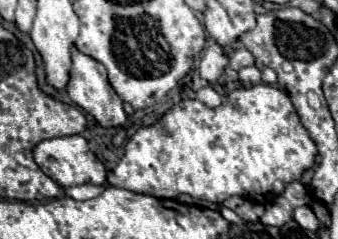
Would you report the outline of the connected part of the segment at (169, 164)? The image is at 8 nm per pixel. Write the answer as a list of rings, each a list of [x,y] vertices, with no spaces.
[[[251,85],[233,89],[219,107],[207,107],[197,99],[183,97],[167,113],[163,113],[153,125],[137,129],[125,143],[125,153],[115,169],[108,172],[106,183],[67,187],[65,193],[77,201],[85,201],[99,196],[109,186],[123,187],[137,193],[147,193],[159,199],[173,199],[181,193],[195,199],[205,199],[213,203],[223,203],[231,195],[241,195],[253,199],[261,205],[273,201],[283,193],[283,189],[299,181],[303,171],[315,165],[317,147],[309,137],[307,129],[301,125],[299,115],[293,109],[291,99],[285,91],[271,85]]]

